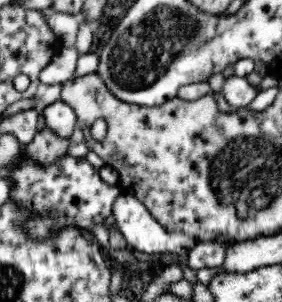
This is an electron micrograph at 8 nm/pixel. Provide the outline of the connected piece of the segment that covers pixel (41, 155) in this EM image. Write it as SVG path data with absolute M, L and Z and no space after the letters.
M45 126L36 132L35 138L27 146L24 146L24 153L34 162L48 165L67 154L70 141L70 138L56 136L52 128Z

